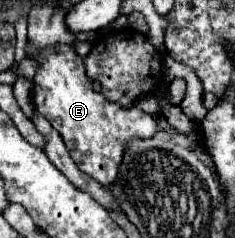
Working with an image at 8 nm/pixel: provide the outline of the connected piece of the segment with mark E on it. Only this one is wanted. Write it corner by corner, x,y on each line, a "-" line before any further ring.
68,44
44,50
28,48
28,56
34,56
40,62
32,90
34,108
60,132
76,166
102,186
110,186
118,176
126,146
134,138
152,138
158,132
158,120
138,106
120,108
94,92
92,82
86,78
82,58

